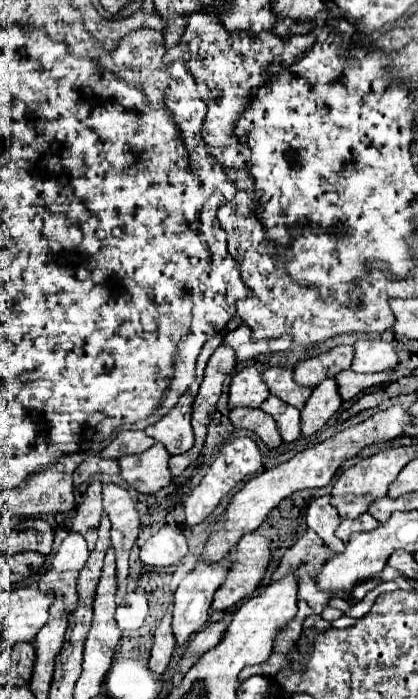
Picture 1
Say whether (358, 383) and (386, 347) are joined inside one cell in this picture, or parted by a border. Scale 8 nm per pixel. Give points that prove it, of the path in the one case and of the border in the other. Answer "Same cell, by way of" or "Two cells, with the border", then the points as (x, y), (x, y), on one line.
Two cells, with the border (350, 369), (354, 370), (354, 372), (364, 374), (373, 374), (383, 372), (389, 369), (394, 369)

